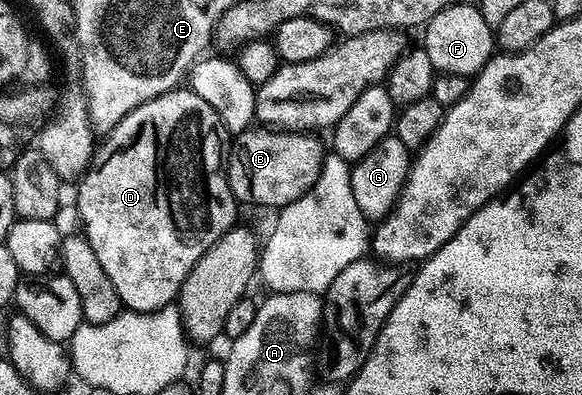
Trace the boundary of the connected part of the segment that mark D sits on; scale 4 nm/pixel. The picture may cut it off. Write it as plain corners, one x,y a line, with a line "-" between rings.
177,88
168,90
162,96
134,108
134,112
130,112
122,120
118,120
118,124
113,130
103,135
101,142
104,143
101,146
99,143
93,149
90,165
79,179
78,185
80,187
76,190
74,204
80,213
80,225
84,237
90,240
90,248
94,248
99,262
102,263
102,269
106,271
106,276
110,276
114,288
118,288
120,301
127,309
137,310
137,312
150,312
151,310
161,310
164,306
173,305
180,297
180,289
190,272
190,268
194,268
194,264
198,264
200,257
231,226
237,225
236,209
238,209
238,203
236,197
230,192
228,176
225,167
222,165
220,134
222,135
220,118
214,112
214,108
210,108
210,104
206,104
206,100
202,100
192,89

